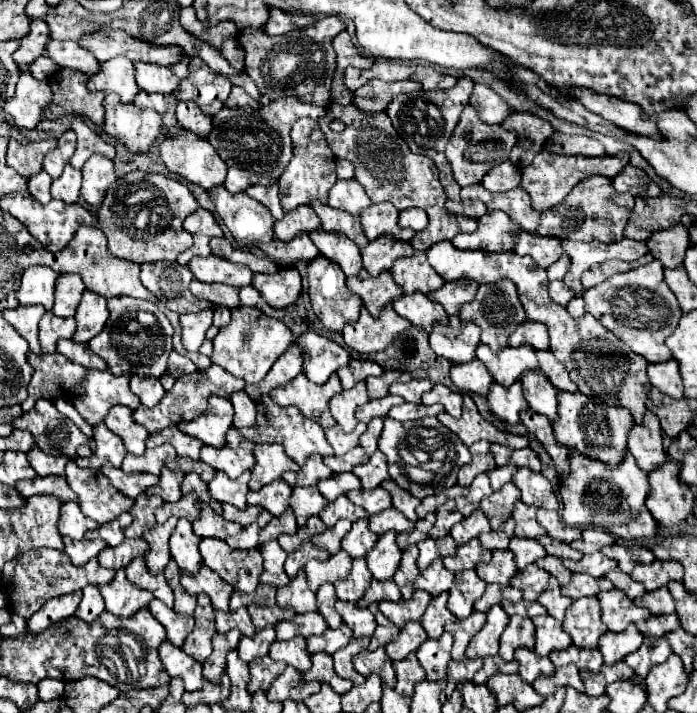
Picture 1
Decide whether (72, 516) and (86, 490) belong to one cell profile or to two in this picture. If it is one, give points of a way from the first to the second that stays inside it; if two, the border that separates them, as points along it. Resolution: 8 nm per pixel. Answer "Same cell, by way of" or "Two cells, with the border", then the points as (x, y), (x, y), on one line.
Two cells, with the border (77, 500), (81, 512), (83, 512), (85, 516), (92, 518), (94, 521), (97, 521), (100, 525)

